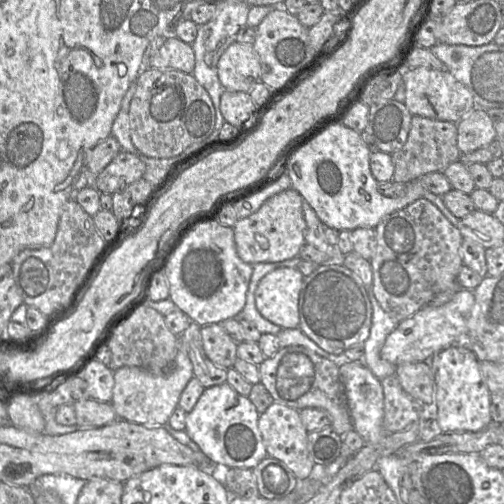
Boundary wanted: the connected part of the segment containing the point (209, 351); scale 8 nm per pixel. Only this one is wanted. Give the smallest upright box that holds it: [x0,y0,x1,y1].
[201,323,237,369]

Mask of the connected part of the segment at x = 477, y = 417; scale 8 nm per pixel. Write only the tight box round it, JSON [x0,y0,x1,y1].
[430,345,492,433]

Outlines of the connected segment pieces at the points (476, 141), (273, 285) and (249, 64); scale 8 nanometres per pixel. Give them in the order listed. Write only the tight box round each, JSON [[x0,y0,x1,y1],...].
[[457,107,495,154],[255,267,303,329],[217,43,261,92]]

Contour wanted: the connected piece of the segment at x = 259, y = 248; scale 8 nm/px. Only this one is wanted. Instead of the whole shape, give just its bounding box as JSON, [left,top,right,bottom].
[233,188,306,265]

